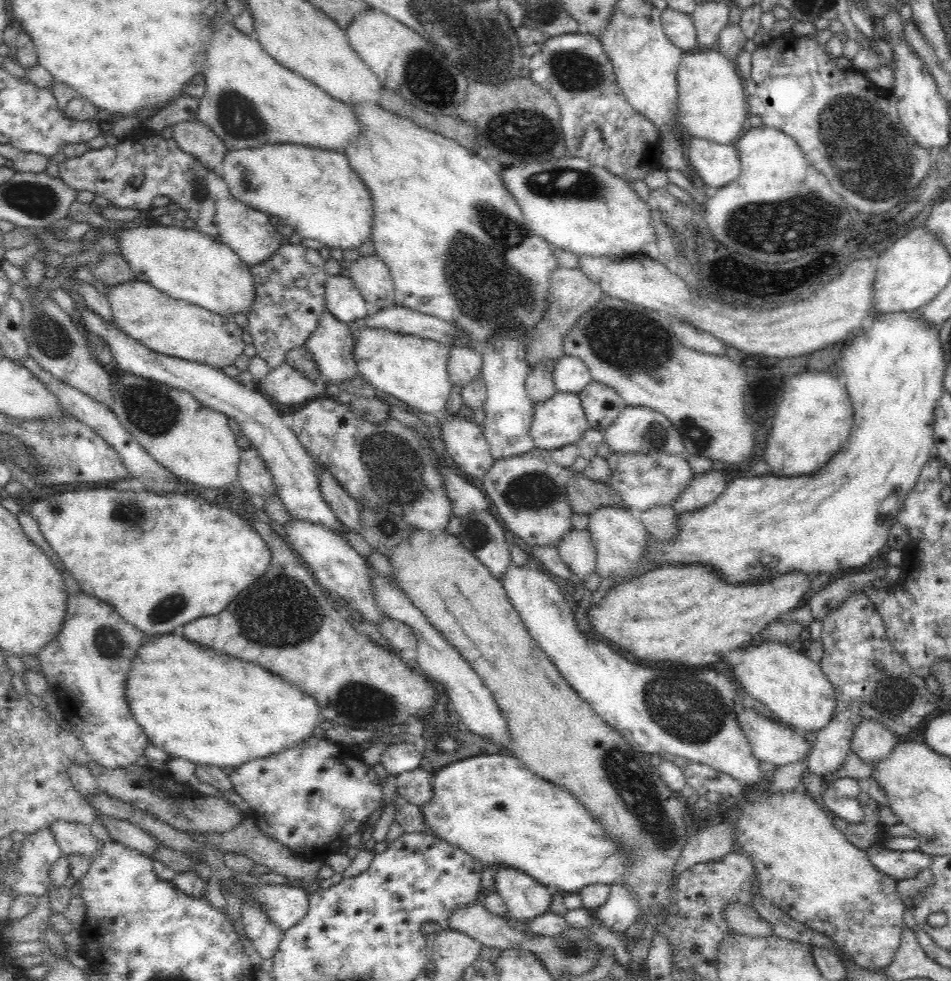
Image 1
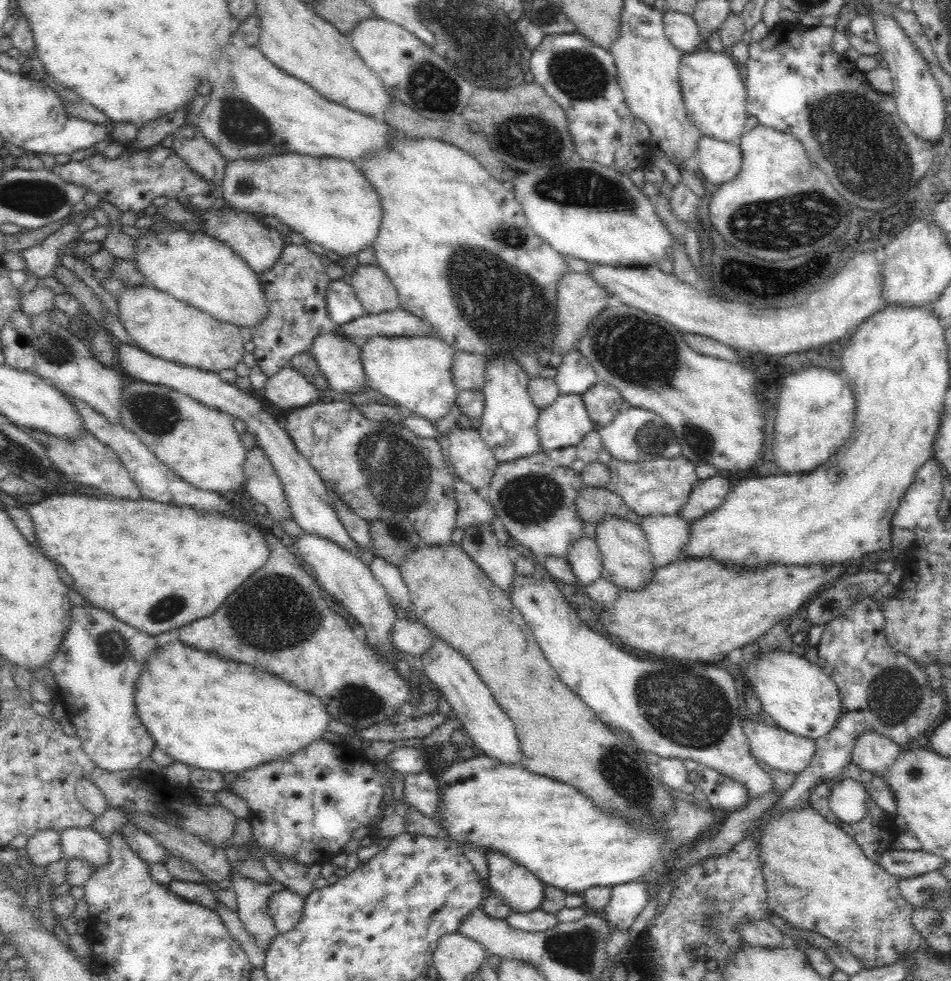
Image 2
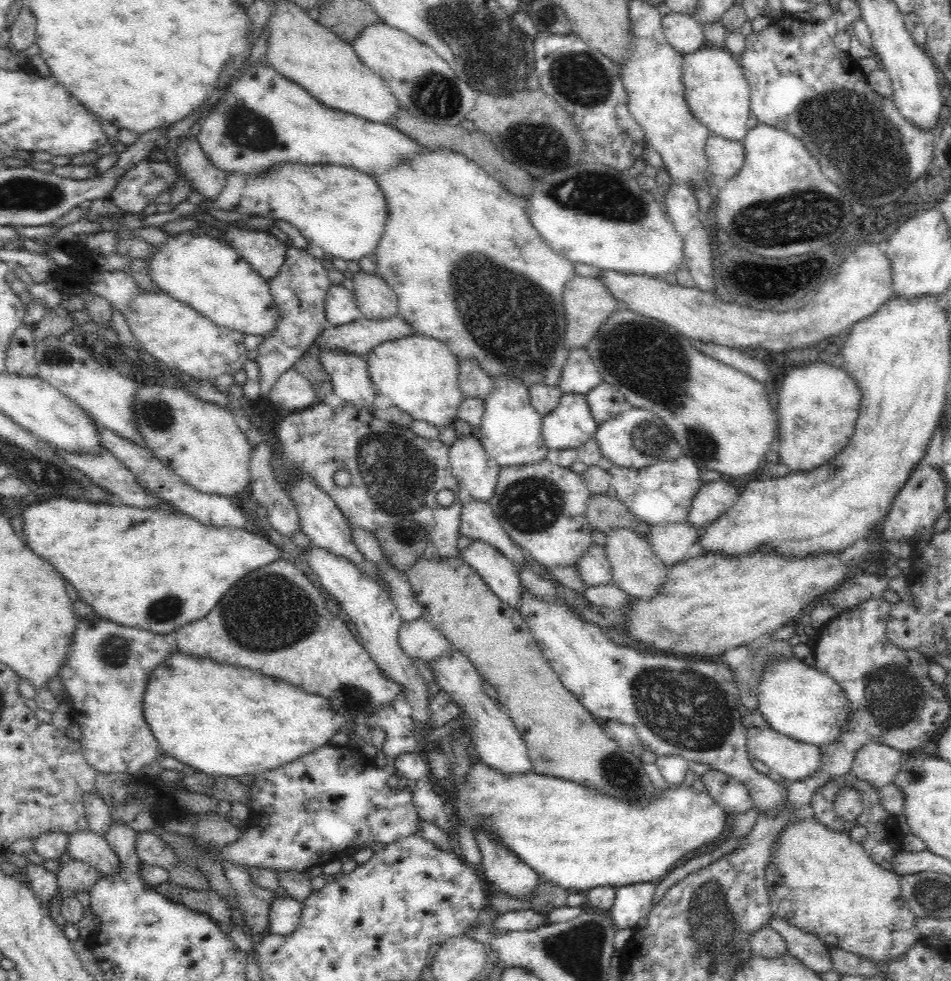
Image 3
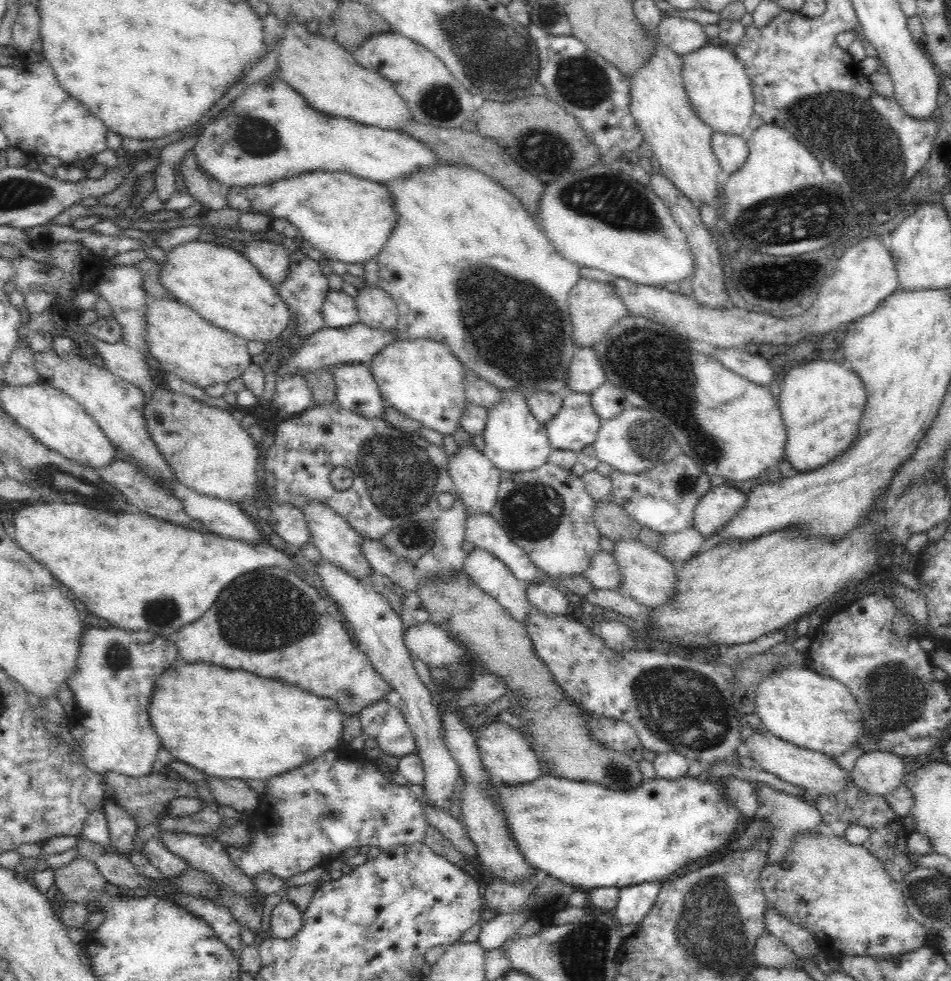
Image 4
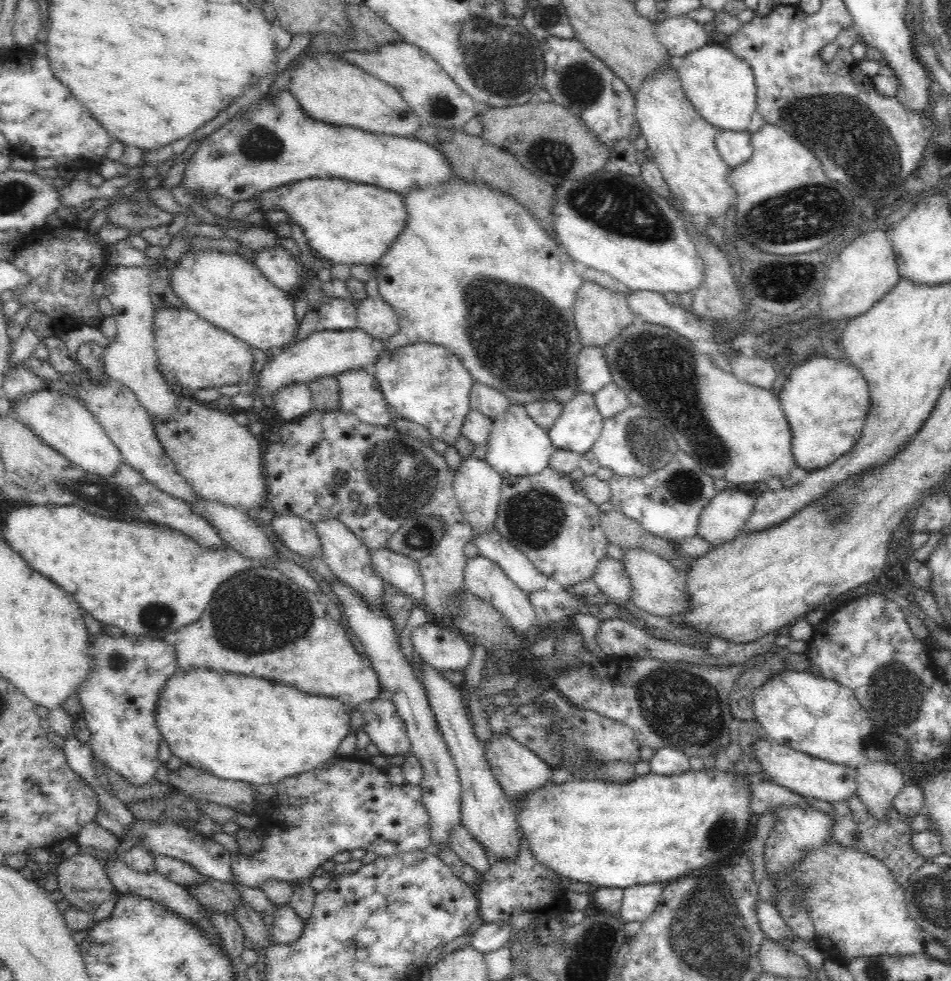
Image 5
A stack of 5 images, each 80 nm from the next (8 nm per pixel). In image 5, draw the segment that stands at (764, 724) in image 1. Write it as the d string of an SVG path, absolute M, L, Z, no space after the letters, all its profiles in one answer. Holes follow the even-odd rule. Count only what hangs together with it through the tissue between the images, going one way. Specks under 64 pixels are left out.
M767 738L757 740L753 747L761 768L771 777L772 781L784 788L789 788L802 796L824 800L830 804L850 800L857 794L857 770L852 767L814 758L786 745L770 742Z

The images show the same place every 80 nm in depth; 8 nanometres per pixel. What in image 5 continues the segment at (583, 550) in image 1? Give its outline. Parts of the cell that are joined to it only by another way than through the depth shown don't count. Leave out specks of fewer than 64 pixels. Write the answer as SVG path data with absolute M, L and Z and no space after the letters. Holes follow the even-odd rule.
M606 557L598 564L593 580L614 604L625 605L632 600L632 583L623 562Z

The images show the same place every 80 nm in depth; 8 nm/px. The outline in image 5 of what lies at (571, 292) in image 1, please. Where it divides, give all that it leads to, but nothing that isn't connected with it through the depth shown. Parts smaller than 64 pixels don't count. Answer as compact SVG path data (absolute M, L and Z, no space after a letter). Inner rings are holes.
M590 280L584 281L576 293L574 316L580 342L584 347L606 346L610 340L619 337L624 328L637 321L622 293L598 286Z

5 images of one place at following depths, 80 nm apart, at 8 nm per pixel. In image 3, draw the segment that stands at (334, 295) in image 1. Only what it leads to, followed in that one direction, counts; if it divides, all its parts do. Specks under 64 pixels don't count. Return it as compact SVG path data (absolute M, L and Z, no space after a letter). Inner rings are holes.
M331 285L328 289L325 315L330 326L348 324L362 317L355 301L355 294L342 285Z

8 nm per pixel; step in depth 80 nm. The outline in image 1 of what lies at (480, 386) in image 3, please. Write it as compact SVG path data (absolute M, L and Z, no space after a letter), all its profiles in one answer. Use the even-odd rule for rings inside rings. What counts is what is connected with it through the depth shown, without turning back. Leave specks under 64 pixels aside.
M451 347L449 352L448 374L453 385L463 387L481 376L483 357L476 348Z

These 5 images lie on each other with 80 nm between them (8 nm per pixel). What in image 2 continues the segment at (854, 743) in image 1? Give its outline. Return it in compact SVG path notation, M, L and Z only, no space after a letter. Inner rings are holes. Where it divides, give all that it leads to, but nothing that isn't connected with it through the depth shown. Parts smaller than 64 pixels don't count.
M874 731L863 732L856 741L851 762L872 776L883 778L903 748Z

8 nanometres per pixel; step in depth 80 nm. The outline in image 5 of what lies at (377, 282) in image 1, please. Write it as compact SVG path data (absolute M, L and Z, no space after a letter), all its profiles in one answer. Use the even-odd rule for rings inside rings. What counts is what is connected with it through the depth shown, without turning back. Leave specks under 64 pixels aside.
M378 295L359 301L357 306L357 326L366 335L387 342L398 332L398 315L386 301L382 301Z

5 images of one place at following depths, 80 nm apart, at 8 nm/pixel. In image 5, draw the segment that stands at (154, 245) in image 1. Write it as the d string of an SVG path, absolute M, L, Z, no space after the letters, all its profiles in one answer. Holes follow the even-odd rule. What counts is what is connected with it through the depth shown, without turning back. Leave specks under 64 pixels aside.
M188 249L171 270L170 280L173 291L183 300L186 307L216 327L243 340L252 348L276 353L296 343L300 322L294 313L294 300L286 291L274 286L253 262L247 262L237 253L222 253L216 250L192 252Z

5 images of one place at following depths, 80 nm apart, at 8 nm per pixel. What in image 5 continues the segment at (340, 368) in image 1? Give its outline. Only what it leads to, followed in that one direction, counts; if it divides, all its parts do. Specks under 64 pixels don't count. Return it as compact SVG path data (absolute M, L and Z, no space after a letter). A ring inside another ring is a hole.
M371 369L344 372L337 376L340 408L351 412L363 423L387 427L394 420L393 411Z

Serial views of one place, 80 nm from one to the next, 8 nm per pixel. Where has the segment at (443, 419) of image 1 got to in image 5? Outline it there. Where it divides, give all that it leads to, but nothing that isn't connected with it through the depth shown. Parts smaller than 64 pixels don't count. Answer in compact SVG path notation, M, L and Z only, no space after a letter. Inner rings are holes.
M473 455L462 459L458 472L454 475L453 489L462 510L464 520L473 531L484 534L497 528L497 512L501 497L502 477L490 465Z

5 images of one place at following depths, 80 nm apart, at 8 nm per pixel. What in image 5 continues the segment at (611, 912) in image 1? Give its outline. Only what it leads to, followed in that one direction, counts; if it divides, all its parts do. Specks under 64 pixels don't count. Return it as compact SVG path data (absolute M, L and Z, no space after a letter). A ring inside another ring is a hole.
M654 883L623 889L623 903L617 915L625 923L646 920L658 906L663 888L663 883Z

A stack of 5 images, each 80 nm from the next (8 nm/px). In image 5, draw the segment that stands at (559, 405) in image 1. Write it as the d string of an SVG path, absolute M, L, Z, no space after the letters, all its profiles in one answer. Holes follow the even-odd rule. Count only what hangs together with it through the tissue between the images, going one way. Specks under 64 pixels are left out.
M580 392L563 404L561 415L547 433L555 448L581 455L591 450L602 430L604 419L594 395Z

